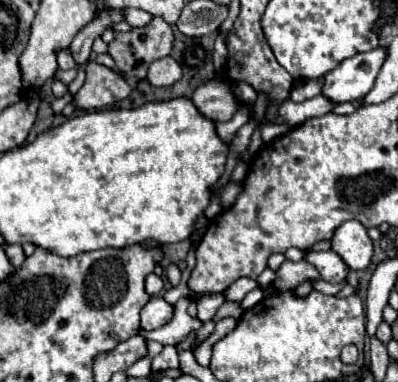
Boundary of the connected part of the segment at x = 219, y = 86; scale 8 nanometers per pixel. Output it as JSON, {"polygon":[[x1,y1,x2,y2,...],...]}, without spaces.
{"polygon":[[213,78,207,84,199,86,193,92,191,100,205,118,219,118,221,122,231,120,239,108,237,98,231,94,229,82,225,78]]}

